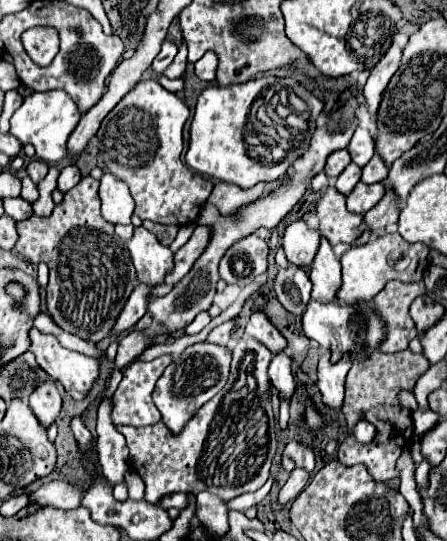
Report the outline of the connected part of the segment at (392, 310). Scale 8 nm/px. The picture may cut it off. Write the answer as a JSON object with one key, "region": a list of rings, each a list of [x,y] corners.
{"region":[[[387,282],[387,286],[373,298],[373,310],[377,312],[377,316],[383,320],[385,324],[385,338],[381,340],[381,346],[379,350],[381,352],[389,352],[389,354],[395,354],[395,352],[401,352],[407,348],[407,344],[415,338],[415,326],[413,326],[413,318],[409,316],[409,306],[411,302],[419,296],[419,294],[425,294],[425,284],[423,282],[417,282],[417,284],[403,284],[403,282]]]}

